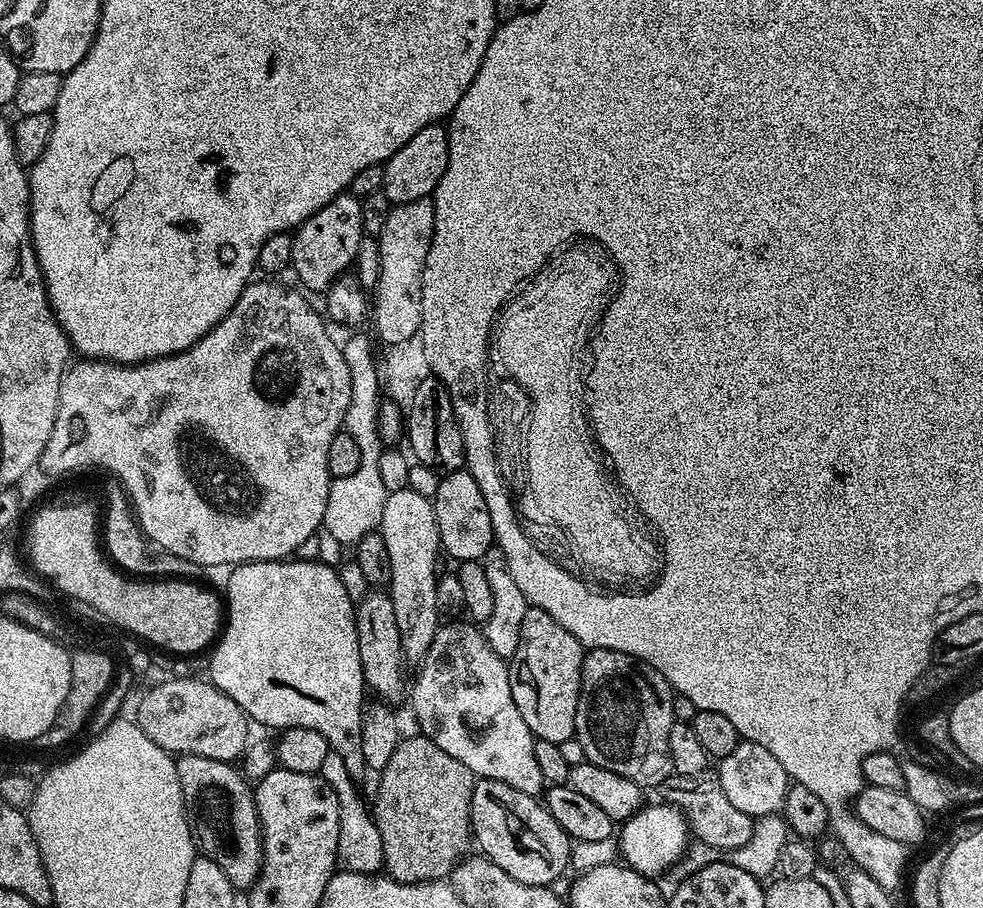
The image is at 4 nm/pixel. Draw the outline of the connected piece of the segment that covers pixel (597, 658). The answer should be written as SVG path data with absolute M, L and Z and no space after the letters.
M589 648L584 653L582 662L582 674L580 675L580 697L578 698L578 710L576 711L576 734L574 739L582 744L582 750L585 751L585 761L594 766L602 766L602 770L614 770L614 774L622 774L622 778L630 778L639 788L651 790L659 789L665 782L673 779L672 763L670 762L670 726L674 722L674 706L672 705L673 690L652 668L641 666L632 657L622 654L618 650L609 648Z

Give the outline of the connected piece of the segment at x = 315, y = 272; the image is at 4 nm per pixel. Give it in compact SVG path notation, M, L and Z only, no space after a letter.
M351 194L335 196L322 210L300 223L292 236L291 271L309 293L324 294L333 283L355 265L359 243L366 237L362 226L360 200Z

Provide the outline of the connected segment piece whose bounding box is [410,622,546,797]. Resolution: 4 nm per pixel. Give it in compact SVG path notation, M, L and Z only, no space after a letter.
M463 623L441 625L418 666L416 682L410 688L410 700L412 696L412 708L420 726L419 731L439 749L462 762L473 775L506 782L524 794L539 797L546 785L534 757L536 739L514 703L507 663L503 657L490 650L483 631L477 625Z

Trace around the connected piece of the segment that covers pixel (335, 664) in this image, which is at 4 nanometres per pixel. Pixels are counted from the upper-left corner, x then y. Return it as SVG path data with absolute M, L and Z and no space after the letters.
M285 558L283 560L263 560L262 562L250 562L238 564L231 569L228 576L228 600L226 596L226 623L222 628L222 635L215 641L211 649L212 661L208 664L207 675L210 683L218 690L222 690L244 711L249 721L265 724L268 728L283 730L285 728L305 728L306 730L318 730L322 738L326 738L329 749L340 755L346 764L350 775L360 778L366 772L366 765L362 758L362 726L366 711L366 685L364 671L358 654L358 634L356 633L356 610L354 602L346 592L340 581L340 573L335 567L321 563L320 560L301 560L299 558Z

